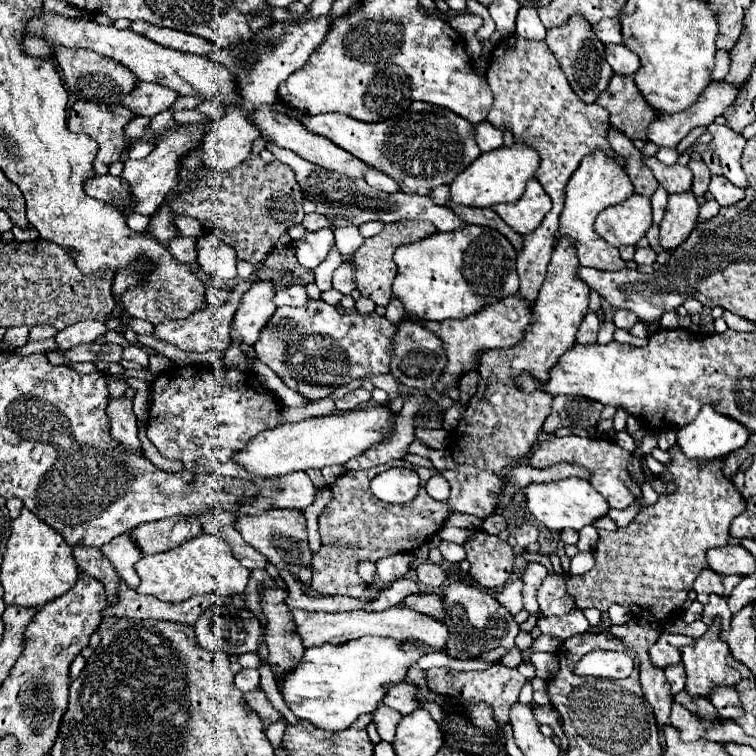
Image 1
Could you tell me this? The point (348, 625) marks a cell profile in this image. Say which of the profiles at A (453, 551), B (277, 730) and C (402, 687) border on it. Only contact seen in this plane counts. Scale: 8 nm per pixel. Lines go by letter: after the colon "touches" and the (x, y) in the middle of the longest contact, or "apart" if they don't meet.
A: apart
B: apart
C: apart

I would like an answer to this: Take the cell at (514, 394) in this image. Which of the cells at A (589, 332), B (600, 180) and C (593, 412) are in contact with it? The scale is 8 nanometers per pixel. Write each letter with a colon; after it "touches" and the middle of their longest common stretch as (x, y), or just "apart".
A: touches (579, 327)
B: touches (575, 247)
C: touches (548, 413)

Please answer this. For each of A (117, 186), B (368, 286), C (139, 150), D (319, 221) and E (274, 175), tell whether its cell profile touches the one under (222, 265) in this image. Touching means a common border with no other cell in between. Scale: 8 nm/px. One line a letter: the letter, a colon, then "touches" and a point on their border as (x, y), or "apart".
A: apart
B: apart
C: apart
D: apart
E: touches (224, 241)

